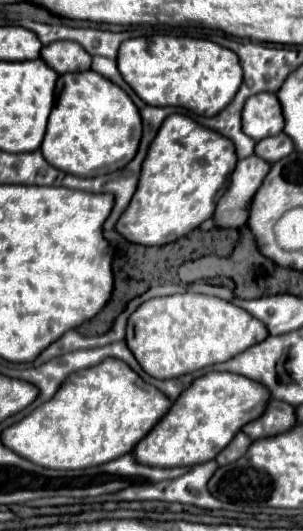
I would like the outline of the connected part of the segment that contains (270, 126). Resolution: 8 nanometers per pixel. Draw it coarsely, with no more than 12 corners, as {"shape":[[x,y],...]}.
{"shape":[[276,94],[248,98],[242,130],[252,140],[280,134],[282,108]]}

